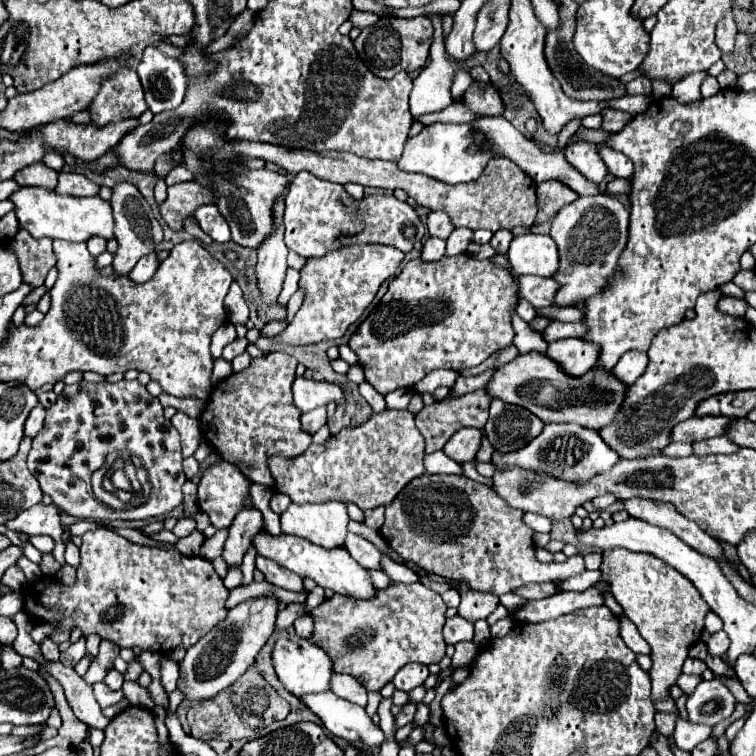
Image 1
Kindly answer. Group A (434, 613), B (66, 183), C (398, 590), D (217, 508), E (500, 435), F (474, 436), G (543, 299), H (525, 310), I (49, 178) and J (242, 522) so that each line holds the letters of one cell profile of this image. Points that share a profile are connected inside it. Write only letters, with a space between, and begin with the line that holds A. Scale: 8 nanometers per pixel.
A C
B
D
E
F
G
H
I
J

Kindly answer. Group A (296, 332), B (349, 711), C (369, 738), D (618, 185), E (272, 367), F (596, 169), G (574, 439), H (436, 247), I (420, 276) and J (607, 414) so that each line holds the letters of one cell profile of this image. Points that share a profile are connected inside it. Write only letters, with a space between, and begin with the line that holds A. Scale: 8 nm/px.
A
B C
D
E
F
G
H
I
J

